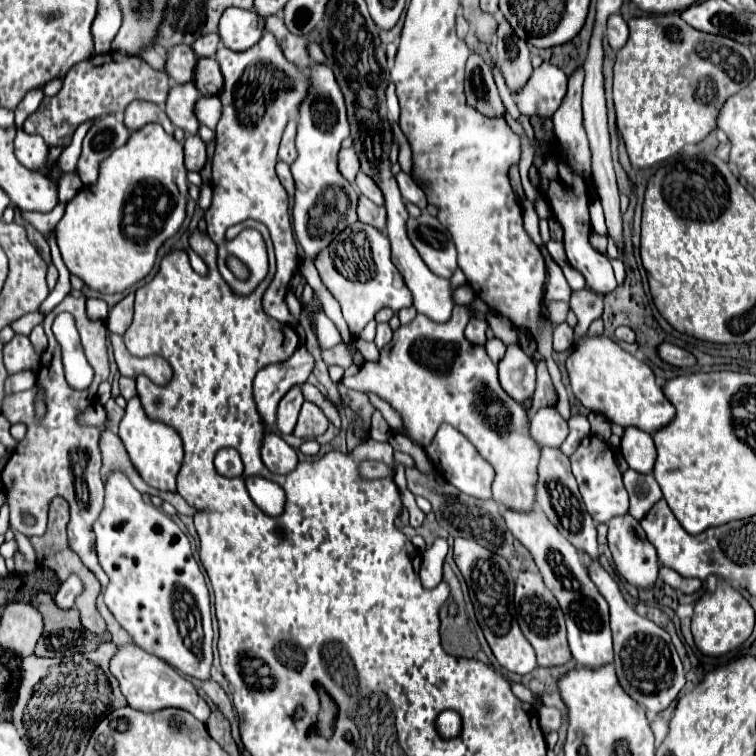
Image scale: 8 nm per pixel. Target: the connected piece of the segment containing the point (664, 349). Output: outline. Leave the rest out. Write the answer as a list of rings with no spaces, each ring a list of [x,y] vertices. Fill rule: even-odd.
[[[660,343],[660,345],[658,345],[658,357],[660,357],[664,363],[670,363],[670,365],[682,367],[682,369],[692,367],[692,365],[696,363],[696,359],[694,359],[692,353],[684,351],[684,349],[680,349],[680,347],[672,345],[672,343]]]

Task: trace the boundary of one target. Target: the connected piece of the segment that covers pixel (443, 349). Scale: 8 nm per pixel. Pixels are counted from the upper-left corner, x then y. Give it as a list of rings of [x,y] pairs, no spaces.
[[[468,283],[456,287],[456,289],[452,291],[452,299],[454,299],[456,307],[452,309],[452,317],[450,317],[448,321],[436,323],[436,321],[428,319],[426,315],[416,315],[416,319],[414,319],[410,325],[402,325],[398,331],[394,331],[394,339],[388,343],[388,347],[380,349],[380,359],[378,359],[378,361],[366,361],[366,363],[360,367],[360,371],[358,371],[356,375],[352,375],[352,389],[362,389],[364,393],[376,393],[380,399],[388,401],[388,403],[402,415],[408,435],[410,435],[414,441],[418,441],[420,445],[424,445],[424,447],[430,443],[430,439],[436,435],[436,431],[438,431],[438,427],[440,427],[442,423],[448,423],[448,425],[452,425],[454,429],[458,429],[462,435],[468,437],[468,441],[478,449],[478,453],[494,467],[494,471],[496,471],[496,477],[494,477],[494,483],[492,483],[492,497],[494,497],[494,501],[496,501],[496,503],[502,503],[506,509],[512,509],[512,511],[522,511],[522,513],[534,511],[534,509],[536,509],[536,483],[538,483],[540,447],[538,447],[538,443],[536,443],[536,441],[530,437],[530,433],[528,433],[528,413],[526,413],[526,409],[524,409],[522,403],[518,403],[518,401],[514,401],[514,399],[500,399],[500,383],[492,383],[492,361],[490,361],[490,357],[486,355],[484,347],[472,347],[472,345],[484,345],[484,343],[486,343],[486,329],[488,329],[486,321],[484,321],[482,317],[472,317],[470,323],[468,323],[468,327],[466,327],[466,331],[464,331],[464,307],[460,307],[460,305],[468,305],[468,303],[474,299],[472,287],[470,287]]]

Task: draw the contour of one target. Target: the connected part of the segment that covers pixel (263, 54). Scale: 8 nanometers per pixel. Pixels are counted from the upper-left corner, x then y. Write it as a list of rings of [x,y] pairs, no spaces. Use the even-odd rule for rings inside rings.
[[[264,31],[256,47],[242,53],[218,45],[214,59],[220,65],[224,87],[218,93],[222,117],[216,127],[216,151],[212,157],[212,205],[206,211],[208,235],[215,243],[224,241],[230,225],[244,219],[262,221],[272,233],[276,247],[276,273],[266,295],[264,311],[284,325],[296,326],[298,319],[286,305],[292,275],[298,269],[298,247],[292,235],[288,195],[276,175],[276,155],[282,131],[290,119],[296,119],[300,99],[308,91],[308,77],[284,59],[274,35]]]

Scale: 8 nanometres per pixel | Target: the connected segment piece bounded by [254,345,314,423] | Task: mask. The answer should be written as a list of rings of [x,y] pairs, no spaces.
[[[300,345],[288,361],[268,365],[256,375],[254,401],[256,401],[256,409],[264,423],[276,421],[276,407],[278,407],[280,399],[294,385],[306,383],[312,369],[314,369],[314,359],[308,353],[306,345]]]

